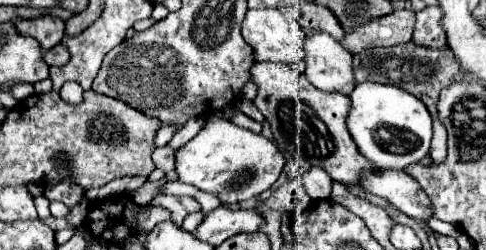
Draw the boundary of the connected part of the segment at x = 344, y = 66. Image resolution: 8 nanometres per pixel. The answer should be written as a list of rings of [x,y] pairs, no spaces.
[[[330,35],[306,37],[306,77],[320,91],[350,95],[356,87],[352,55],[334,43]]]

